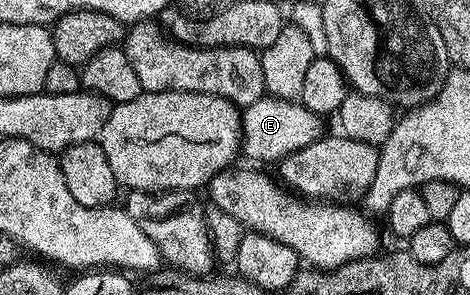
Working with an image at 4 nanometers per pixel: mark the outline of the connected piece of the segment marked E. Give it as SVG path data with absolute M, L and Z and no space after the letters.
M270 94L263 95L257 102L246 105L241 112L241 152L251 160L272 160L278 162L283 157L309 146L319 139L321 129L319 129L320 113L310 112L304 104L300 104L298 99L282 100L280 96Z

